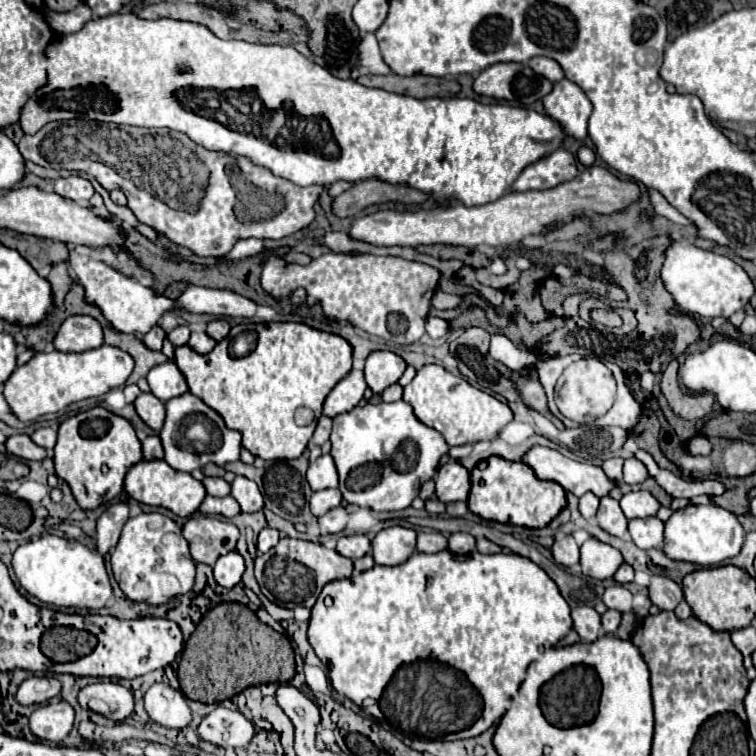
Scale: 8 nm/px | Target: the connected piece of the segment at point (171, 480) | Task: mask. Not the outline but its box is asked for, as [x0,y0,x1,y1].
[125,459,207,517]

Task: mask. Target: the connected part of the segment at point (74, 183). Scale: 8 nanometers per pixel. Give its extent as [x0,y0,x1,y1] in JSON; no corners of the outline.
[55,175,95,201]

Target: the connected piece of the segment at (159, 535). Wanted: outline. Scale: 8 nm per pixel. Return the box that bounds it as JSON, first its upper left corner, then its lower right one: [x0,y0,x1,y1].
[111,513,195,605]

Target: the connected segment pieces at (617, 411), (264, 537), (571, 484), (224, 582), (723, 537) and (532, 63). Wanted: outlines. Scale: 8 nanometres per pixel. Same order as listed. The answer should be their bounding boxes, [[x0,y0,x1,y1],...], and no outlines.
[[597,363,641,429],[257,529,279,553],[525,447,615,497],[213,551,245,589],[665,505,745,567],[527,57,565,83]]

